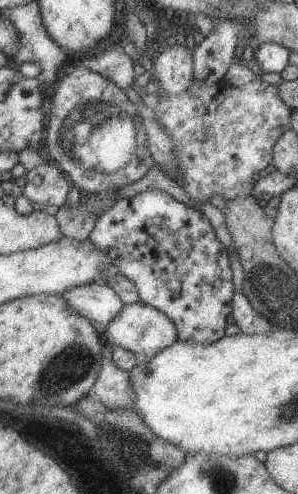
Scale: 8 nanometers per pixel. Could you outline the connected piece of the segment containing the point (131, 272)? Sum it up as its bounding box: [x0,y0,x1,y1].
[90,188,234,344]

